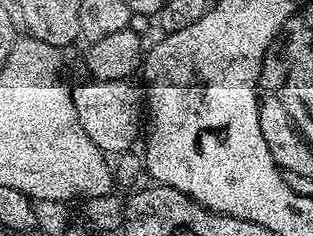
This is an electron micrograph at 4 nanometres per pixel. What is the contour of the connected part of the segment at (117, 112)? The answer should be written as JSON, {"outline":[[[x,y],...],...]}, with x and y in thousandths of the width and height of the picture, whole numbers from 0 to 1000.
{"outline":[[[278,339],[233,373],[233,436],[281,581],[345,657],[383,657],[428,623],[466,487],[466,428],[457,381],[419,339]]]}

